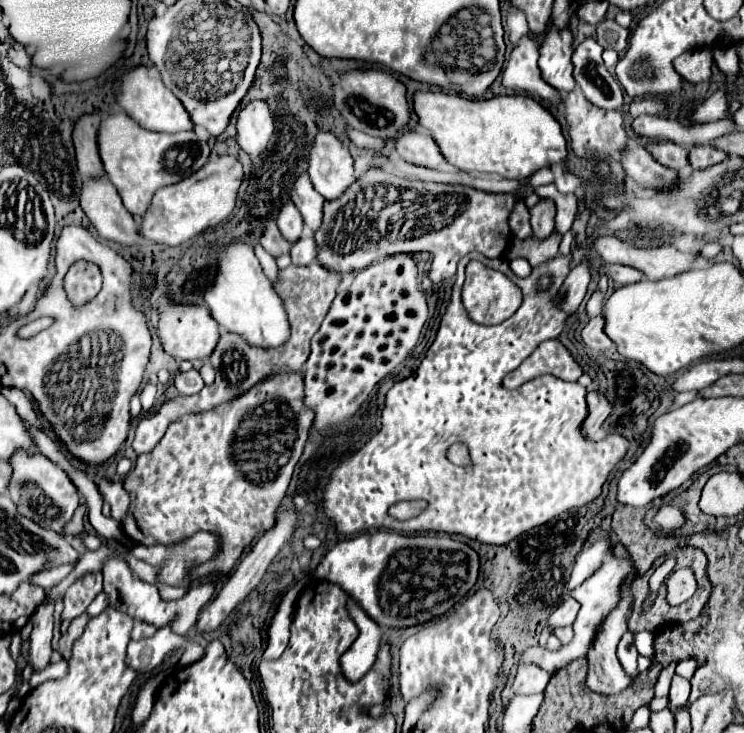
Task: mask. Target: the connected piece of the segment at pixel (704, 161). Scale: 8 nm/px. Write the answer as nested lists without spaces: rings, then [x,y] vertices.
[[[696,145],[690,149],[690,165],[692,169],[706,169],[716,163],[726,161],[728,155],[720,149],[714,149],[712,145]]]

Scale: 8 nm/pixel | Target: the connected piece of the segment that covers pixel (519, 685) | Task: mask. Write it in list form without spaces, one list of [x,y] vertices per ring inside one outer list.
[[[522,663],[514,677],[514,691],[520,695],[542,693],[550,679],[552,679],[552,675],[548,675],[546,669],[540,669],[534,663]]]

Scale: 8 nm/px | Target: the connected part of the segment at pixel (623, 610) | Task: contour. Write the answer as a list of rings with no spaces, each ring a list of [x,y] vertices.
[[[628,579],[622,585],[622,599],[618,603],[618,607],[606,617],[606,621],[600,627],[600,633],[596,635],[596,641],[588,653],[588,661],[590,661],[590,671],[588,671],[588,679],[586,685],[588,689],[596,691],[596,693],[604,693],[604,695],[614,695],[620,693],[620,689],[626,689],[632,679],[624,673],[624,669],[620,669],[620,661],[616,657],[616,645],[620,643],[620,637],[626,633],[626,621],[628,621],[628,613],[630,613],[630,605],[632,605],[632,593],[630,593],[630,583],[632,579]]]

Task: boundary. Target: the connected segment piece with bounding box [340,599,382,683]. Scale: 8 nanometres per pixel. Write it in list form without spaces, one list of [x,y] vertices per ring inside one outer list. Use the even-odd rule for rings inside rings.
[[[352,599],[348,601],[348,613],[356,621],[356,627],[360,629],[360,635],[350,645],[350,649],[344,653],[344,657],[340,657],[340,665],[342,665],[344,677],[348,681],[356,683],[372,669],[372,665],[376,661],[382,631]]]

